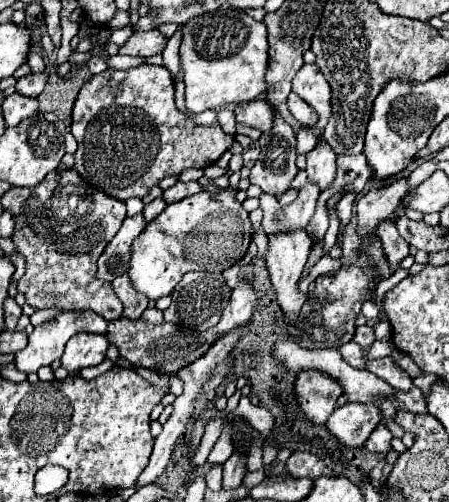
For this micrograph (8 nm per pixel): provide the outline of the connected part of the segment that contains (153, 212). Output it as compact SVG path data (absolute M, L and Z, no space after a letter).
M159 196L159 198L155 198L151 204L147 204L145 206L145 210L143 210L143 214L145 214L145 220L147 222L151 222L151 220L155 220L163 210L165 210L165 206L167 206L167 202L163 200L163 196Z

